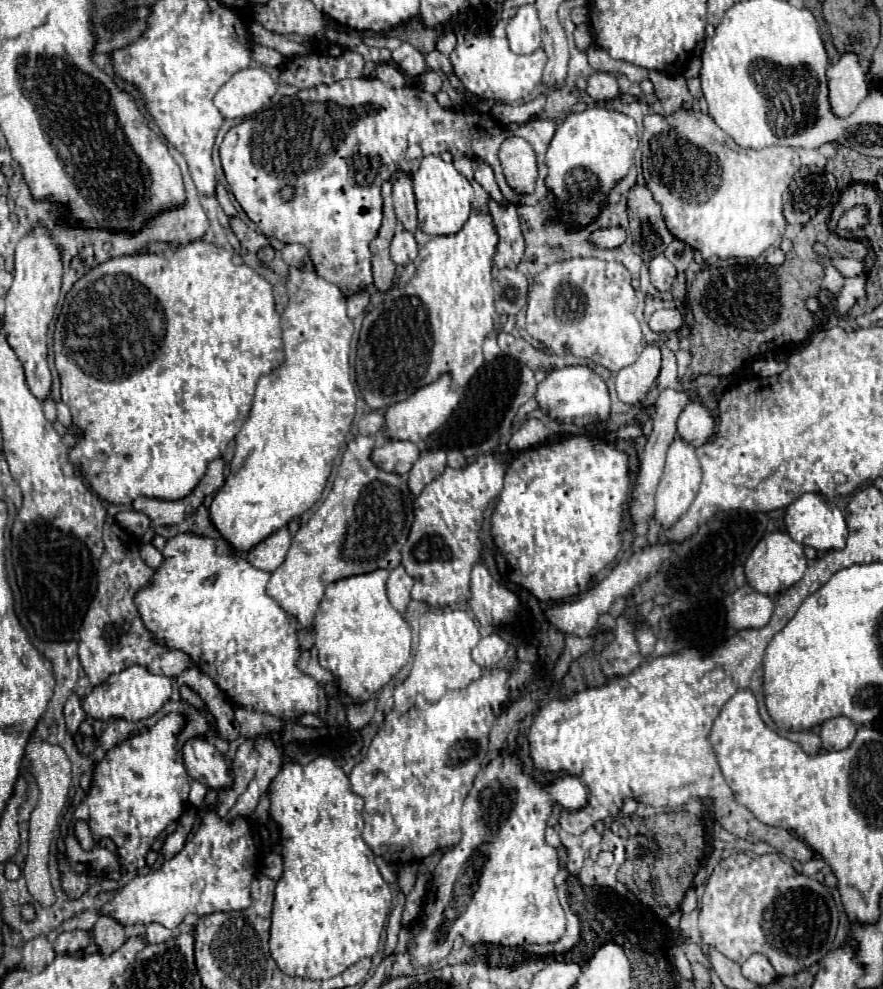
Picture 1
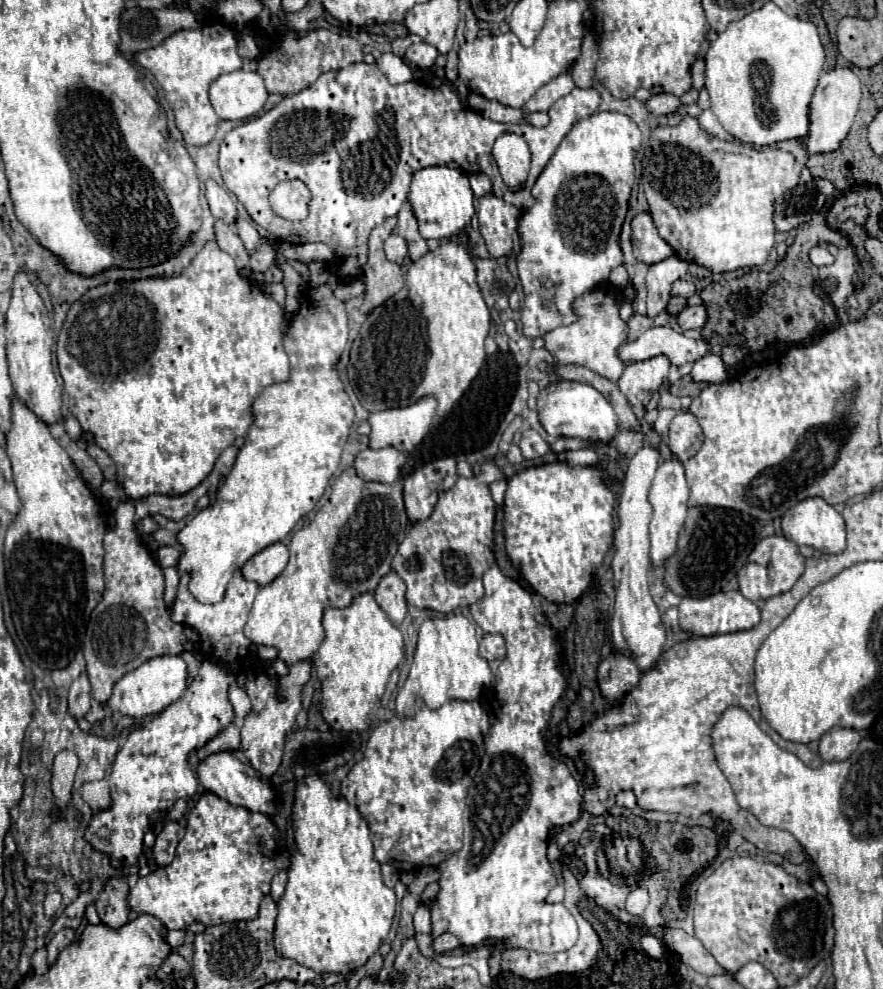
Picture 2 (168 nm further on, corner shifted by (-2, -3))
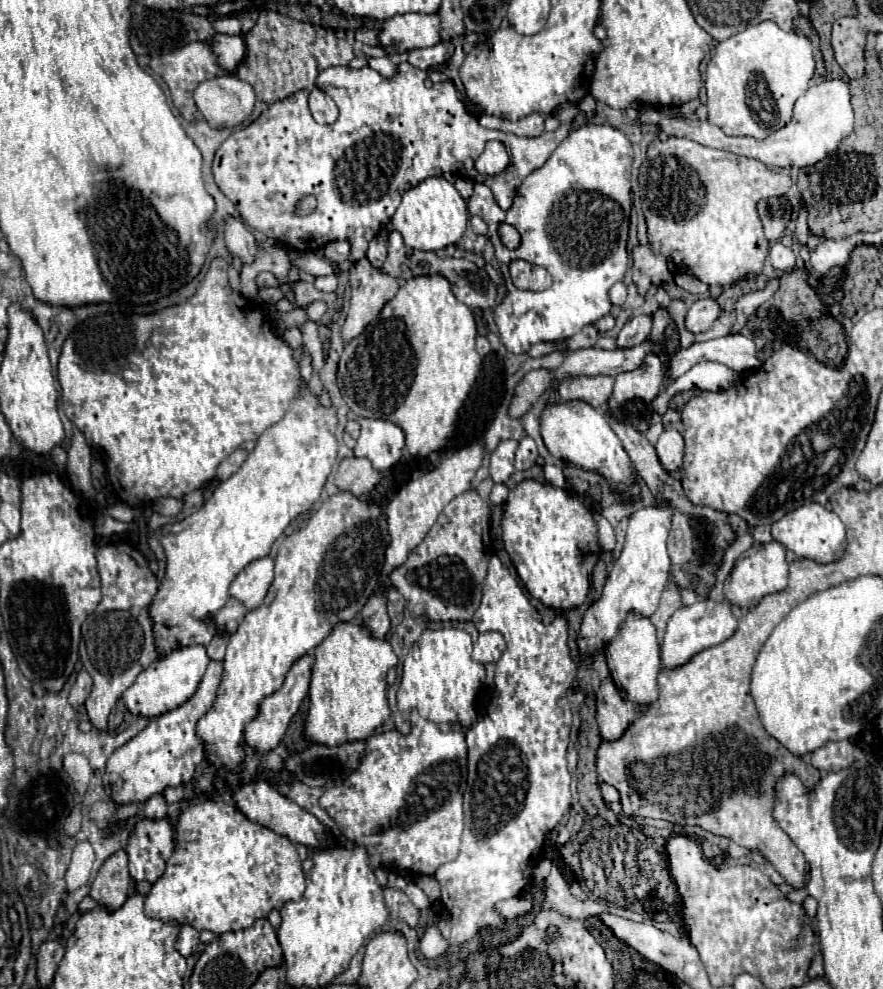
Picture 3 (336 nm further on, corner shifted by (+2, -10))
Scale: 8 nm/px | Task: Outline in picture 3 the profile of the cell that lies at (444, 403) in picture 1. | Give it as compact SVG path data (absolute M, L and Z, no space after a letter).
M357 418L357 422L361 424L361 434L353 454L371 460L373 468L379 472L391 468L401 458L401 448L405 444L403 430L387 420Z

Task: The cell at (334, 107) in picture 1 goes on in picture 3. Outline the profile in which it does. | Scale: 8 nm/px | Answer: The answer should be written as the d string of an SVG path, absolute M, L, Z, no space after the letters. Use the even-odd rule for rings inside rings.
M401 62L393 78L385 78L369 66L361 70L351 70L347 66L327 68L317 76L317 88L329 94L339 106L337 122L325 126L317 124L309 112L309 92L299 90L285 100L269 104L269 108L255 122L233 132L215 152L213 174L221 192L235 204L241 218L253 230L297 252L317 250L333 240L349 240L353 262L365 256L367 244L377 236L381 226L391 220L397 206L401 204L403 192L407 192L415 184L431 176L443 176L447 172L475 182L483 182L483 176L479 176L479 172L475 170L475 160L479 158L489 140L499 140L507 146L511 154L511 164L503 172L499 172L499 176L491 176L491 182L483 184L491 188L497 204L503 210L509 210L513 204L515 188L527 174L545 164L551 152L569 134L571 122L579 116L575 104L565 104L557 108L555 116L561 120L559 130L543 132L537 138L519 138L515 134L487 130L477 122L477 116L467 112L451 80L425 88L423 70L411 66L409 62ZM307 194L315 194L317 208L307 216L297 216L295 204Z

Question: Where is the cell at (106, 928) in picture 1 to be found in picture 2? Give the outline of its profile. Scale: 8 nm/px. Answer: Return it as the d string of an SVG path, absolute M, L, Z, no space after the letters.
M115 877L107 881L105 889L99 893L99 899L95 903L103 925L109 925L111 929L121 929L129 921L127 893L129 887L125 877Z

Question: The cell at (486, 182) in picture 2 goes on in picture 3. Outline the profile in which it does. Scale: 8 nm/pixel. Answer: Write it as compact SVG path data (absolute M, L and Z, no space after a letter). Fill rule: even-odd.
M585 124L571 130L547 162L525 176L507 212L497 206L485 184L475 184L467 208L487 222L487 238L495 246L495 258L505 278L507 296L495 306L493 316L509 352L525 354L527 348L537 342L567 340L587 324L609 314L609 288L623 280L629 260L631 154L631 142L621 130L607 124ZM501 222L519 228L521 246L517 250L507 250L501 244L497 236L497 226ZM515 258L547 268L553 276L553 286L543 292L517 290L509 278L509 262Z

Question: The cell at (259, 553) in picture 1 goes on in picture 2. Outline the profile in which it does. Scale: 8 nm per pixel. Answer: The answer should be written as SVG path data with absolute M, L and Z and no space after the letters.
M273 543L267 549L253 555L243 565L241 573L249 581L257 581L259 585L267 585L287 567L287 561L289 561L287 545L285 543Z

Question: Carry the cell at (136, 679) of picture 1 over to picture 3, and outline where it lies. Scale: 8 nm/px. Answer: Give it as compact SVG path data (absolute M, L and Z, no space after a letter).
M189 646L189 648L173 650L171 654L157 660L147 670L143 670L137 676L135 684L131 688L127 688L127 692L123 692L121 698L125 702L125 708L135 716L141 714L147 718L155 718L169 710L179 708L195 694L205 670L207 670L207 664L209 664L209 656L205 652L205 646Z

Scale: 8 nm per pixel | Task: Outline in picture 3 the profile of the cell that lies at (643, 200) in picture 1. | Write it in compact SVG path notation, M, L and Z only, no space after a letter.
M637 246L633 250L633 282L637 286L637 292L645 296L651 286L673 282L673 274L667 270L663 256L653 254L649 246Z

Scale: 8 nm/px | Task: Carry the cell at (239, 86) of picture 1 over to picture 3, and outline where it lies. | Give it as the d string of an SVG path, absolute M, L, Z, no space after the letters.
M233 74L201 82L195 92L195 106L211 128L239 126L255 106L253 88Z

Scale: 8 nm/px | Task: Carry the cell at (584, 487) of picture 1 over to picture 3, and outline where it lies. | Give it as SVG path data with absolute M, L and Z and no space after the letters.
M519 482L505 502L503 544L531 596L555 610L569 610L585 602L589 574L599 560L601 546L591 512L573 492L541 484Z

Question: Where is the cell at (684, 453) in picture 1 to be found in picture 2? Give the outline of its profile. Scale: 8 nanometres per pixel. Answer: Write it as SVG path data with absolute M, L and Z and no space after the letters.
M677 457L663 461L657 469L653 487L649 491L649 503L653 505L653 519L649 525L649 535L653 535L653 539L651 539L651 563L653 565L665 563L677 551L677 535L683 529L683 523L687 517L689 493L691 493L691 489L687 485L683 463Z

